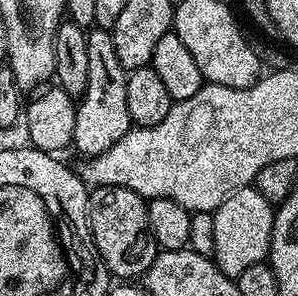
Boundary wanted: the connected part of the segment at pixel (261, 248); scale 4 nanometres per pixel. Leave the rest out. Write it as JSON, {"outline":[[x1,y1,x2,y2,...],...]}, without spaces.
{"outline":[[254,187,238,189,215,210,213,236,217,247,213,260,222,273,236,278,241,275,241,271,253,267,253,263,268,260,275,210,276,206,271,205,269,199,265,199,265,195,261,195,261,191,257,191]]}

